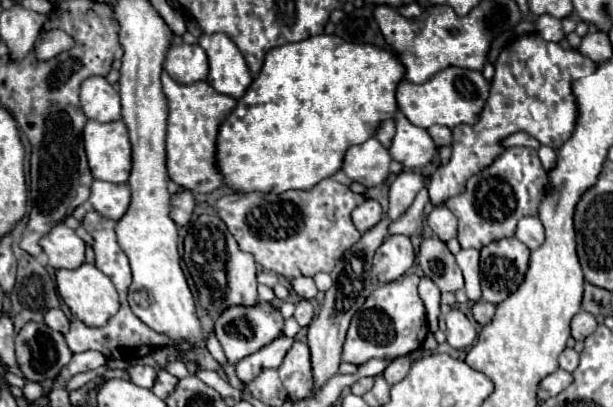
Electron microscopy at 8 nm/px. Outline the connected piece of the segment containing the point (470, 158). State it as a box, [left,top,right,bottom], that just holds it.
[429,32,595,204]

